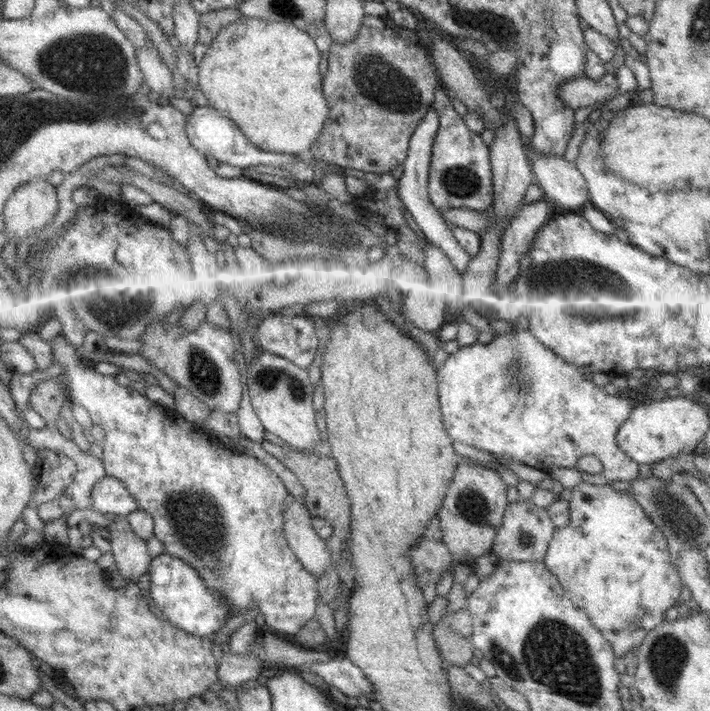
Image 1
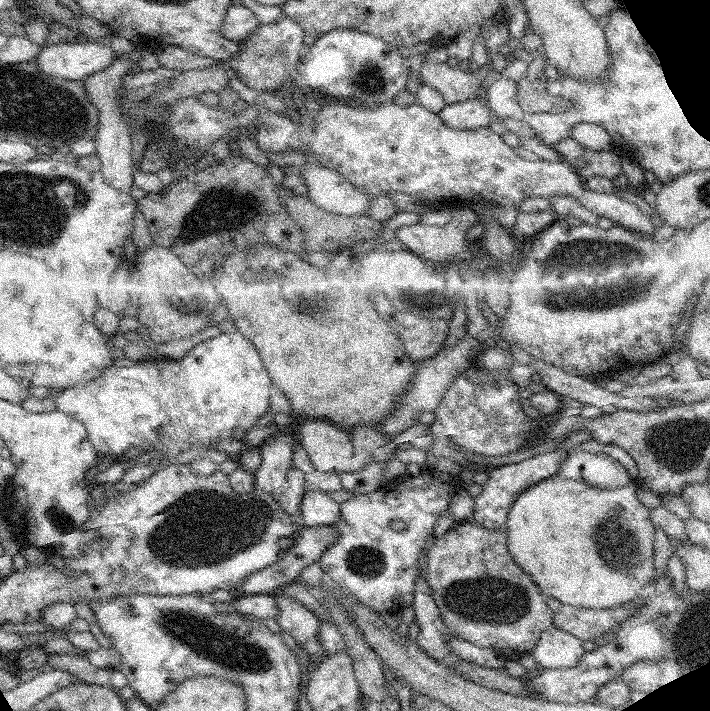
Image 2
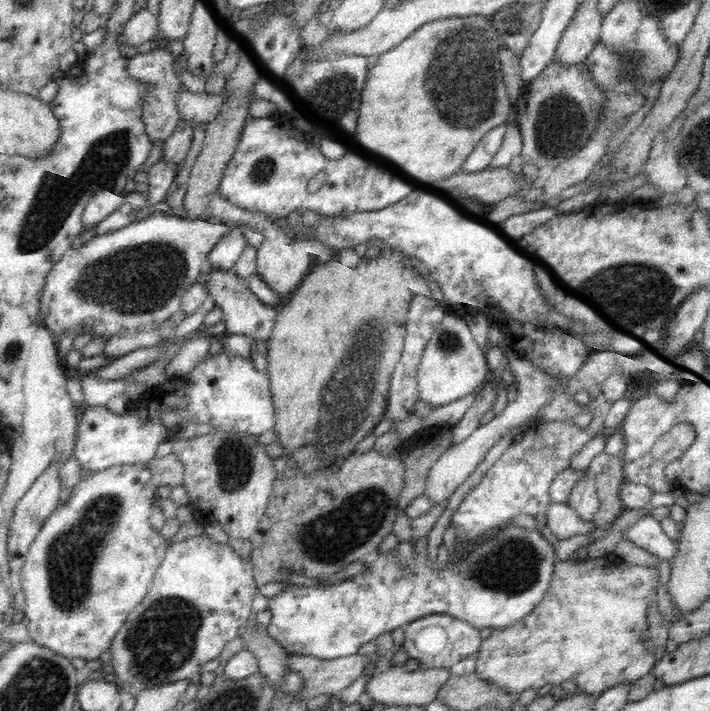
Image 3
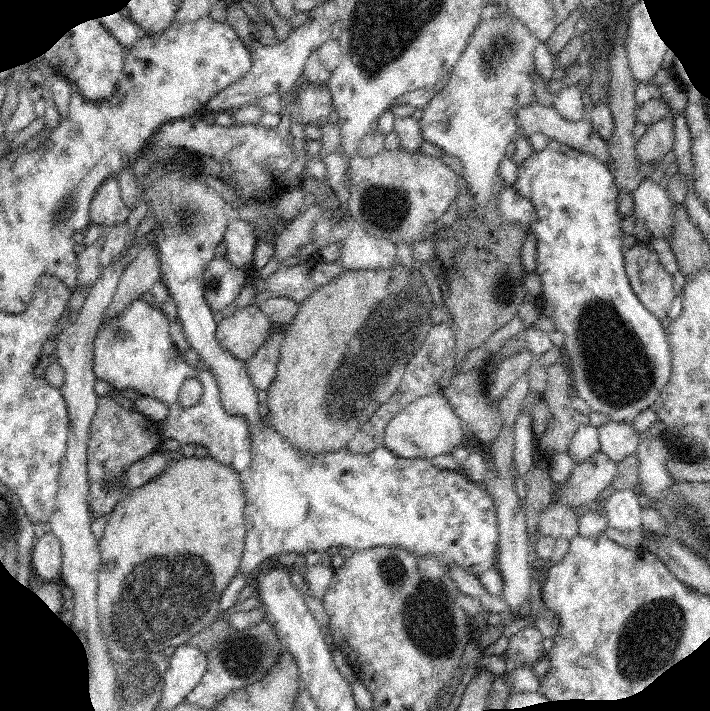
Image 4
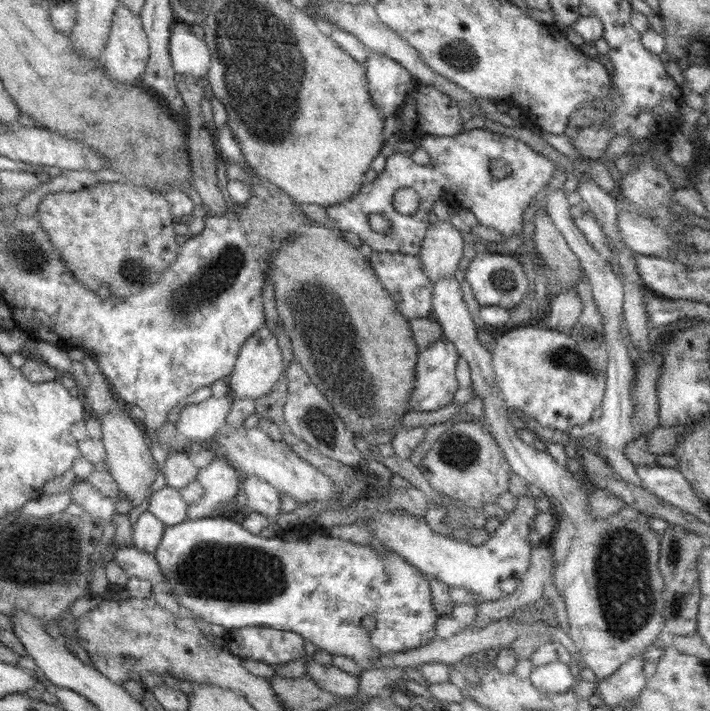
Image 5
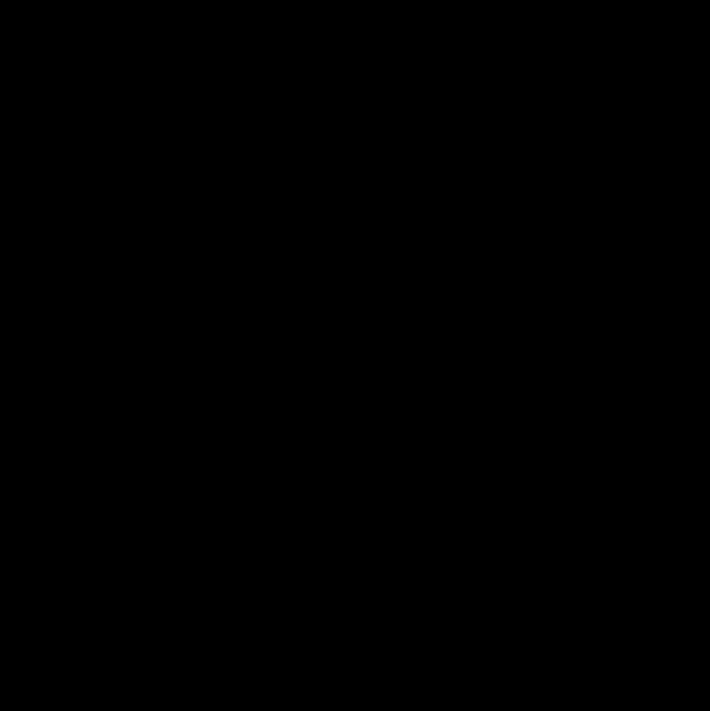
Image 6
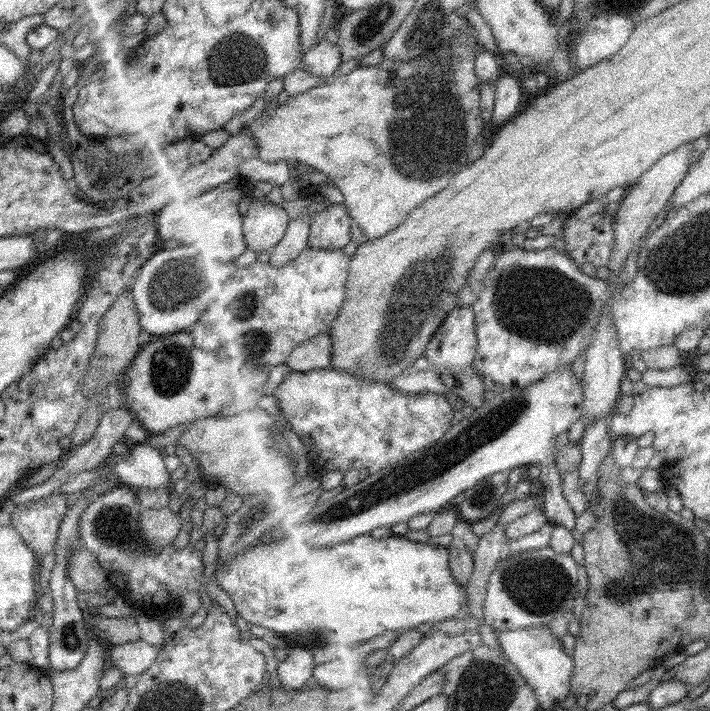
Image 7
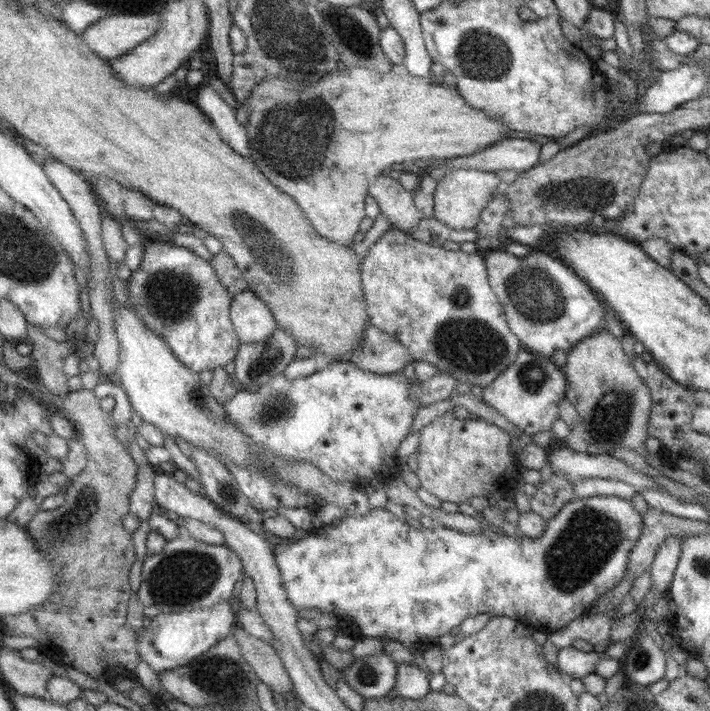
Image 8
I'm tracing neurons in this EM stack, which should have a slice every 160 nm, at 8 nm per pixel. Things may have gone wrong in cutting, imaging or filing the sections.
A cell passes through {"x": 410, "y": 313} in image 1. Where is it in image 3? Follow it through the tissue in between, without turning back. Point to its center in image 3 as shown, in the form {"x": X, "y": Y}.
{"x": 284, "y": 259}

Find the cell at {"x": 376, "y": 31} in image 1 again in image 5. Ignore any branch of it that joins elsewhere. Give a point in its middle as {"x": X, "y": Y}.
{"x": 425, "y": 112}

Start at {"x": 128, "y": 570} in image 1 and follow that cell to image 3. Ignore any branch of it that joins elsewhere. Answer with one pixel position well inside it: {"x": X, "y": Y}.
{"x": 585, "y": 500}

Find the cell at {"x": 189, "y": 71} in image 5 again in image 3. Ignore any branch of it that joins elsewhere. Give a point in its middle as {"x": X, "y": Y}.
{"x": 556, "y": 13}

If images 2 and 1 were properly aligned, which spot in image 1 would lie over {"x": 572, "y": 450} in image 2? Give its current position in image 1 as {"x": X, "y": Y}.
{"x": 228, "y": 166}

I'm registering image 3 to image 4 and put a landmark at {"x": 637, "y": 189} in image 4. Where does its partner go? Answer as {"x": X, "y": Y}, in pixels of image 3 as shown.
{"x": 355, "y": 676}

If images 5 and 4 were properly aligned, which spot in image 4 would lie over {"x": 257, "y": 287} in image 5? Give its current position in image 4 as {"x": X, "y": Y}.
{"x": 349, "y": 475}

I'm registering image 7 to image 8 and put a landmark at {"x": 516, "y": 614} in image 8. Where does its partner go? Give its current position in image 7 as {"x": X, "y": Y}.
{"x": 190, "y": 607}

